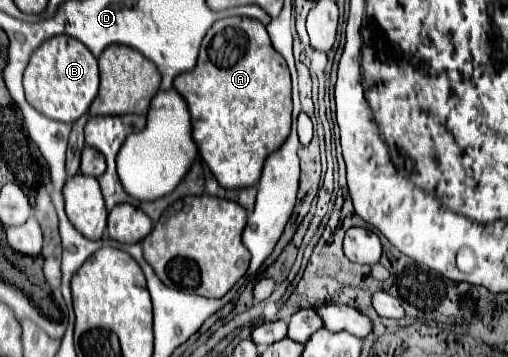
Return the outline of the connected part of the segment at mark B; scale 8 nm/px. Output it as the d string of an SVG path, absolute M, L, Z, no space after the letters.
M58 35L44 41L30 57L30 63L24 71L24 91L28 103L42 115L74 123L84 115L98 93L100 77L98 63L94 55L78 39L70 35Z

